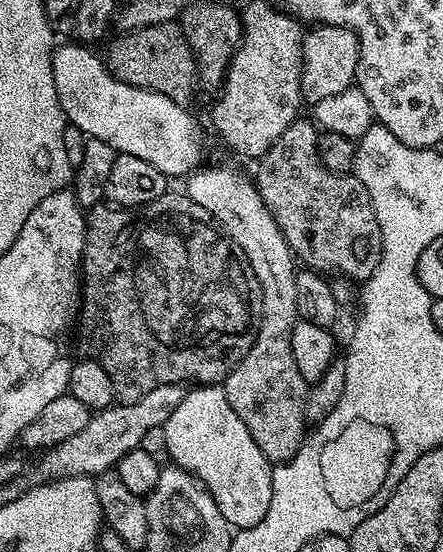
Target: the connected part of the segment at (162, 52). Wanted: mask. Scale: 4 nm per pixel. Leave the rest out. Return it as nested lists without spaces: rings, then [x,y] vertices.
[[[178,23],[154,24],[119,35],[123,36],[117,37],[108,46],[105,55],[107,69],[117,80],[138,88],[147,88],[150,92],[160,92],[178,104],[190,105],[191,95],[197,89],[195,55],[191,53],[187,37]]]

